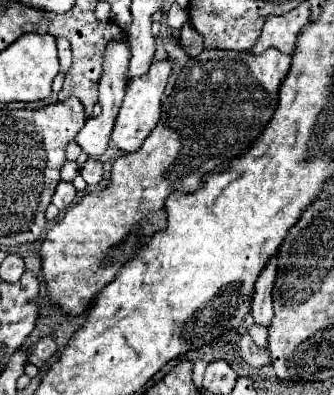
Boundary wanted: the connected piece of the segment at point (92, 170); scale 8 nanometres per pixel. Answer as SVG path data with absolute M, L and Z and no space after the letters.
M88 159L88 161L84 163L84 167L80 169L80 175L84 177L84 181L86 181L88 185L96 185L96 183L102 179L102 173L104 173L102 163L96 161L96 159Z

